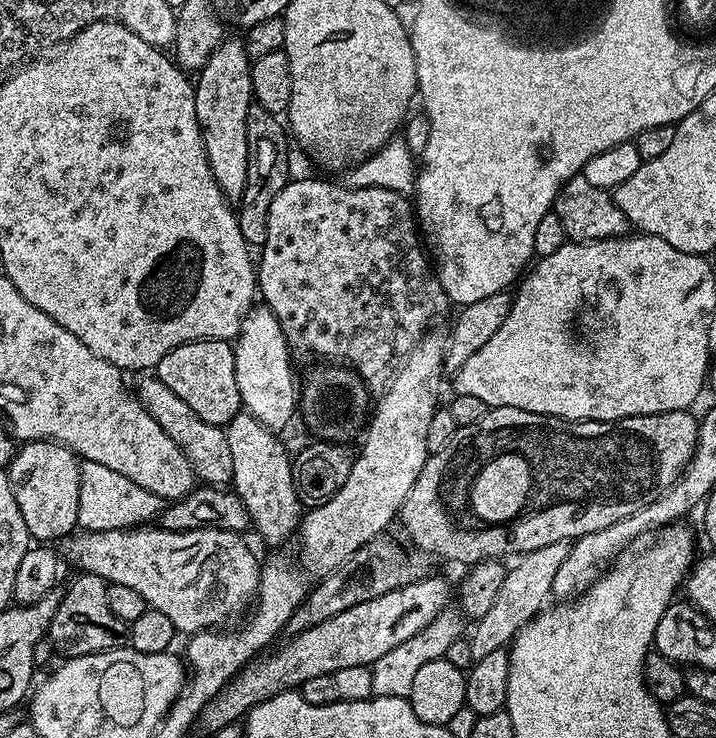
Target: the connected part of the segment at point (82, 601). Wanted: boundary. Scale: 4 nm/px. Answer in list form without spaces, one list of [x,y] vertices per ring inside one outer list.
[[[89,572],[77,577],[68,589],[63,589],[60,605],[48,628],[47,639],[51,640],[53,649],[59,655],[61,652],[61,657],[71,658],[125,647],[128,625],[110,610],[110,605],[106,602],[108,581]]]

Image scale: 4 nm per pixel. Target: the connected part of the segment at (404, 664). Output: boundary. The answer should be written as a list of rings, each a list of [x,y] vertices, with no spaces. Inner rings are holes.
[[[459,606],[443,608],[438,614],[438,618],[434,618],[434,622],[430,622],[430,626],[426,626],[426,630],[418,630],[418,634],[414,634],[414,638],[402,642],[402,646],[394,646],[394,650],[382,654],[382,658],[378,658],[378,662],[370,665],[373,696],[385,696],[386,698],[407,697],[420,667],[426,662],[444,659],[446,650],[450,650],[452,643],[465,639],[469,628],[470,620],[469,617],[464,615],[463,608]]]

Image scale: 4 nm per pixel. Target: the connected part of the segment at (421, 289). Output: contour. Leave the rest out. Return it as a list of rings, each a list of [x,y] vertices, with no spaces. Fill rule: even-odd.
[[[304,176],[301,180],[292,180],[289,184],[283,184],[279,185],[281,188],[277,192],[271,193],[272,201],[268,211],[268,221],[262,230],[264,249],[261,250],[260,256],[258,252],[256,269],[259,295],[268,303],[269,310],[276,315],[277,322],[275,323],[278,328],[287,333],[296,348],[298,346],[304,352],[313,352],[314,355],[321,356],[324,359],[321,361],[324,362],[337,360],[335,362],[337,365],[347,366],[359,379],[361,376],[370,387],[377,390],[383,389],[394,375],[394,365],[403,361],[404,357],[415,349],[412,347],[423,338],[424,331],[439,316],[446,315],[448,308],[450,309],[448,295],[442,290],[440,280],[426,255],[426,248],[422,243],[421,233],[418,231],[413,201],[403,192],[385,188],[353,188],[343,183],[340,185],[331,184],[328,180],[315,180],[312,176]]]

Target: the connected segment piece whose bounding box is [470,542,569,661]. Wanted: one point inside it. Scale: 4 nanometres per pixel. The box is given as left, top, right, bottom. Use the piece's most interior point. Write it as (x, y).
(526, 587)

